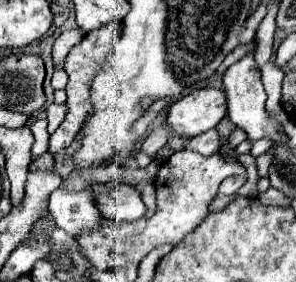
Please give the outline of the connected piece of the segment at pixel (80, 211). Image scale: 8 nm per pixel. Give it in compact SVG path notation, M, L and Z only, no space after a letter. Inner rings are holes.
M60 186L50 196L48 208L56 226L68 234L78 234L80 230L94 228L102 218L102 214L94 208L94 198L88 188L78 194L68 194Z

